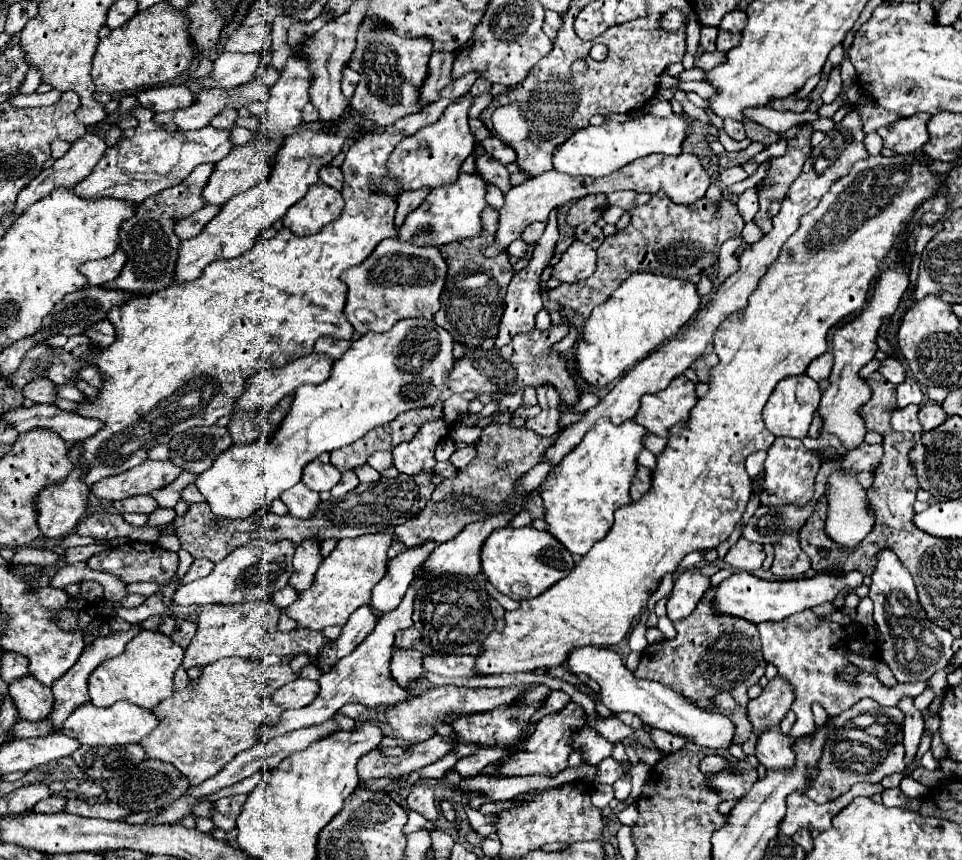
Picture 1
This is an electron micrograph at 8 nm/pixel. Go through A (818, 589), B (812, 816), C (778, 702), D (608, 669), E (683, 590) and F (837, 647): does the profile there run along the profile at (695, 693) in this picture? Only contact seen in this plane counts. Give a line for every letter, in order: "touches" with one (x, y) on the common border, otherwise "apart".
A: touches (721, 612)
B: apart
C: touches (749, 720)
D: touches (673, 690)
E: touches (695, 607)
F: touches (760, 645)

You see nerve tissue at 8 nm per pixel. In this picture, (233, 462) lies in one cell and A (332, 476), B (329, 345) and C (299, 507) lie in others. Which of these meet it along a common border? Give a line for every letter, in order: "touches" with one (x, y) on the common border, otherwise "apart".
A: touches (305, 467)
B: touches (345, 353)
C: touches (288, 488)

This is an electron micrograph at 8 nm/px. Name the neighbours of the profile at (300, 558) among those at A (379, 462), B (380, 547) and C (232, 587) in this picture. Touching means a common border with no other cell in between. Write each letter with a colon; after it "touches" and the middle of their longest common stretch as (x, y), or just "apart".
A: apart
B: touches (313, 578)
C: touches (292, 565)

